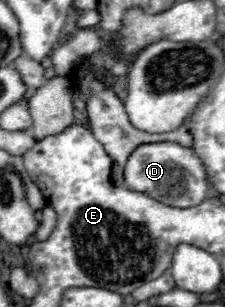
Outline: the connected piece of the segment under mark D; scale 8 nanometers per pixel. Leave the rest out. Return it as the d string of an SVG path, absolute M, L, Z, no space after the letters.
M174 142L144 144L132 152L126 162L124 180L130 190L144 192L162 204L174 208L190 208L200 204L208 192L208 178L202 166L202 160L194 154L192 148L184 148Z

